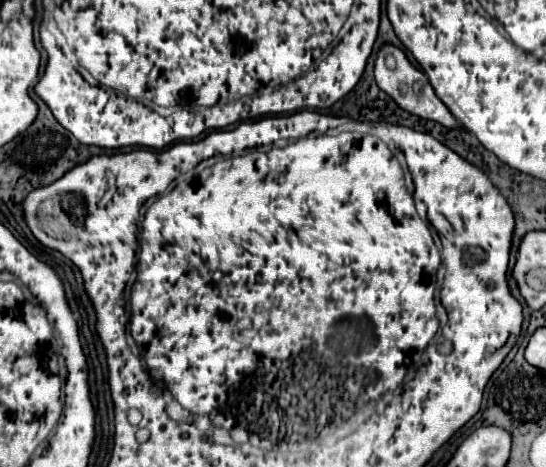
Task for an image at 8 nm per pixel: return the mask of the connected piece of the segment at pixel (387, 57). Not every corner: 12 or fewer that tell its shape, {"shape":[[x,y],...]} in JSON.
{"shape":[[384,45],[374,75],[404,111],[462,125],[402,49]]}

